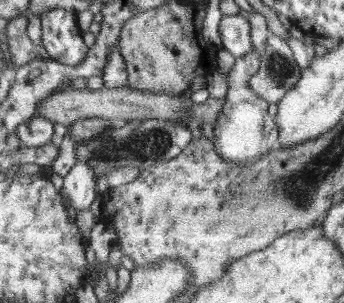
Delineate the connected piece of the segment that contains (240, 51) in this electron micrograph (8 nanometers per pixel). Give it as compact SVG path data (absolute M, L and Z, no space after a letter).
M223 16L218 29L223 48L236 58L253 52L252 26L243 16Z

